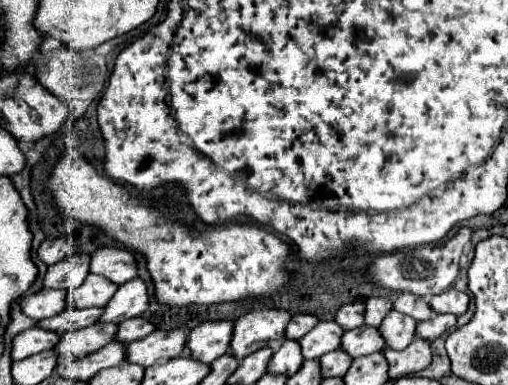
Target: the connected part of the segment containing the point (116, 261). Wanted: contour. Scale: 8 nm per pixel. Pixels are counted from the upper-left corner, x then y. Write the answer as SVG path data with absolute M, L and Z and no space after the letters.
M101 247L91 255L89 271L95 275L103 275L115 285L123 285L137 277L135 257L127 249L117 247Z

